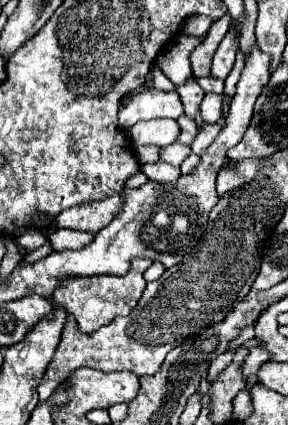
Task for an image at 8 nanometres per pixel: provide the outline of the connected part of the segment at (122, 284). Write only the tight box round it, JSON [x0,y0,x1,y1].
[51,258,153,334]

